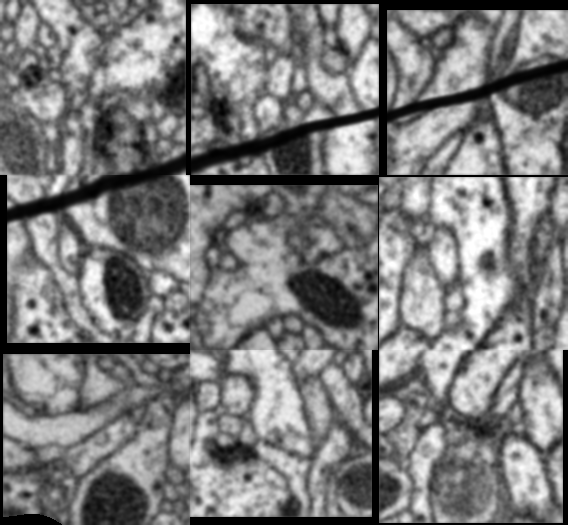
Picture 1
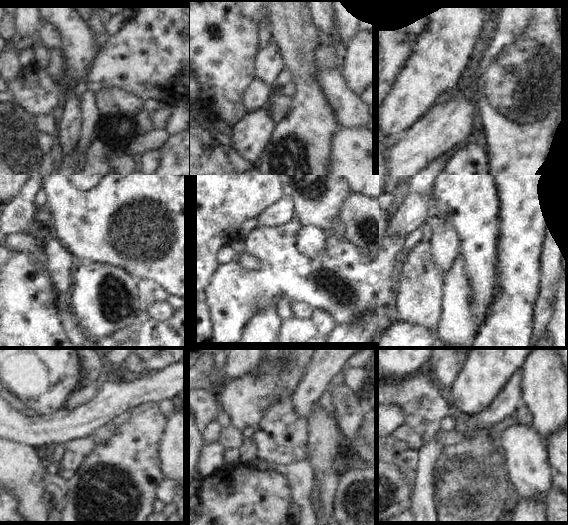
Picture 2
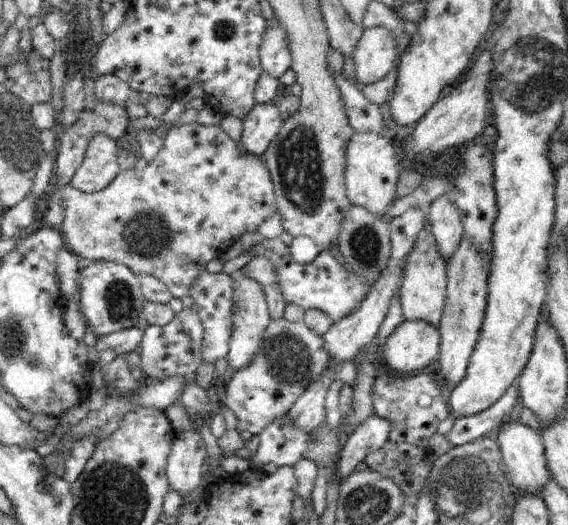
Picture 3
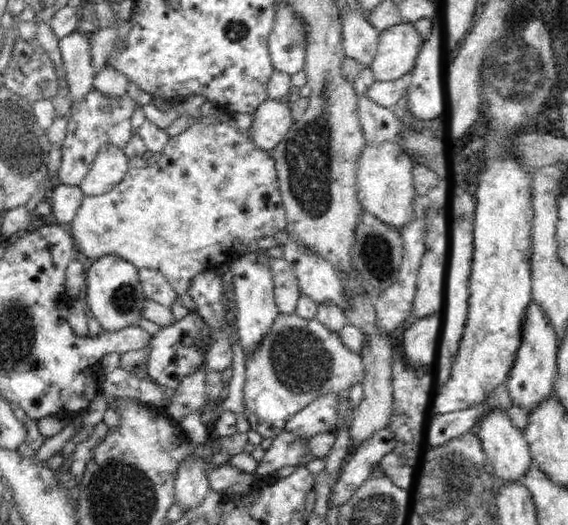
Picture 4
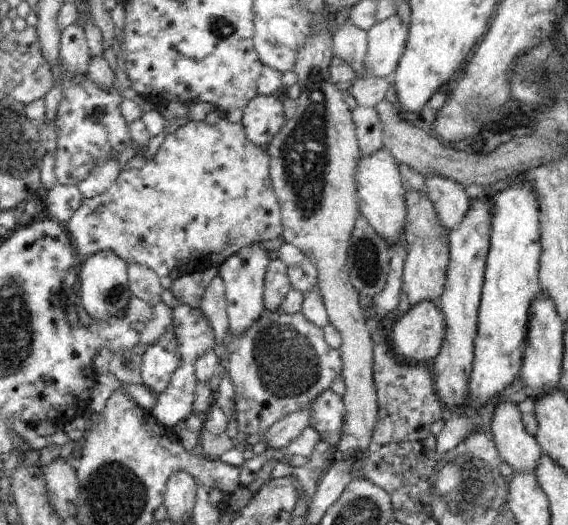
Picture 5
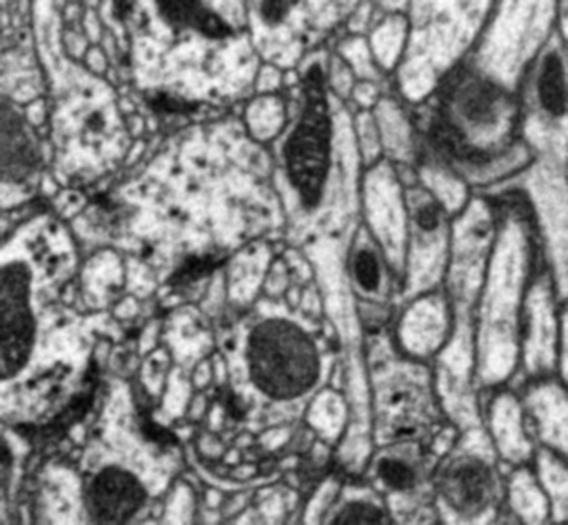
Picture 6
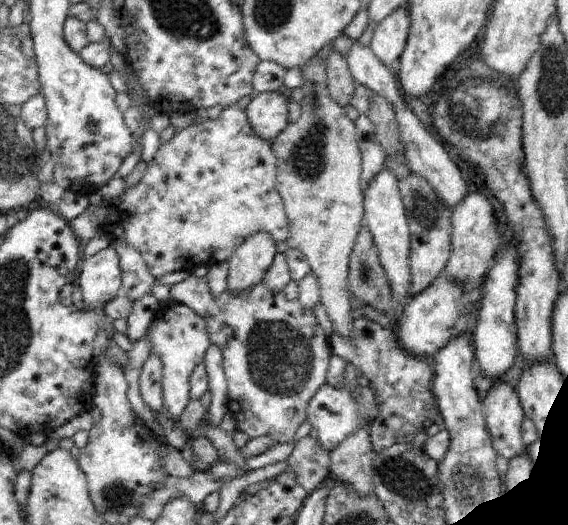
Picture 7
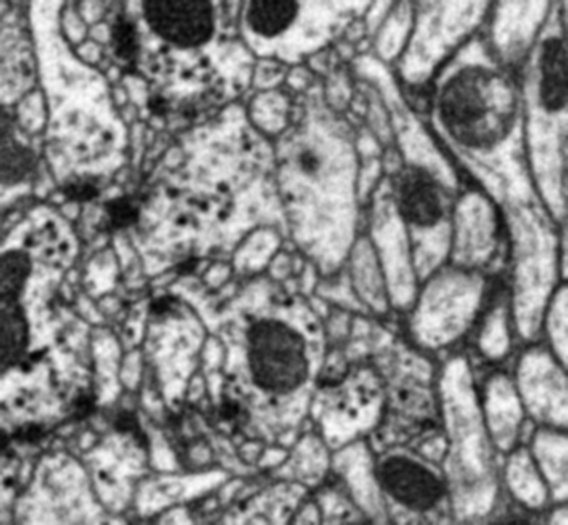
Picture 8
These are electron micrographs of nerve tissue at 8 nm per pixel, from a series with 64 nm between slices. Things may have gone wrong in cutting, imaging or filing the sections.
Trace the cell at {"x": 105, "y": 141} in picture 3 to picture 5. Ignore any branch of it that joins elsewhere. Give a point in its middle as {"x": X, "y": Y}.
{"x": 107, "y": 172}

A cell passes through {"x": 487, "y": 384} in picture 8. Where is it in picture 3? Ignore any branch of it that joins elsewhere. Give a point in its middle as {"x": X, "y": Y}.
{"x": 527, "y": 470}

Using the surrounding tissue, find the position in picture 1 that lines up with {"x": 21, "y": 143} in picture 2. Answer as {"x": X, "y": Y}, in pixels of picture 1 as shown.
{"x": 23, "y": 150}

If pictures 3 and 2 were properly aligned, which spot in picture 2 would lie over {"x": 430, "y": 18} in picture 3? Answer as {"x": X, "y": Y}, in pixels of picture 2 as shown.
{"x": 423, "y": 25}

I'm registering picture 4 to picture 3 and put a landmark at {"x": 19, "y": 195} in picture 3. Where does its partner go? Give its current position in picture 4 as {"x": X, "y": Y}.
{"x": 24, "y": 196}

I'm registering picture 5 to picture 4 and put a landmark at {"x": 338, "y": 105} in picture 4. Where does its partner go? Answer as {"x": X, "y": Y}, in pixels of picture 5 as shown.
{"x": 328, "y": 104}

